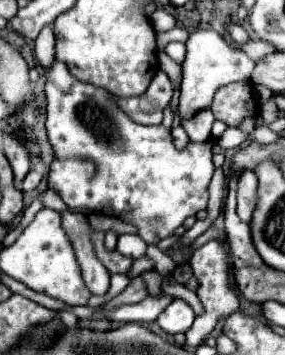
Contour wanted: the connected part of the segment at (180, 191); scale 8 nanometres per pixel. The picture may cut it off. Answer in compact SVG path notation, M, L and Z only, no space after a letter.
M55 61L47 73L45 83L47 95L47 135L55 151L55 161L49 171L49 187L59 191L67 207L79 211L99 211L103 215L119 217L139 229L139 237L147 243L157 245L161 239L171 237L183 221L197 211L207 207L207 185L213 175L211 143L189 141L185 149L173 145L171 131L163 125L147 127L137 125L113 99L113 95L101 87L77 81L65 67L65 63Z

